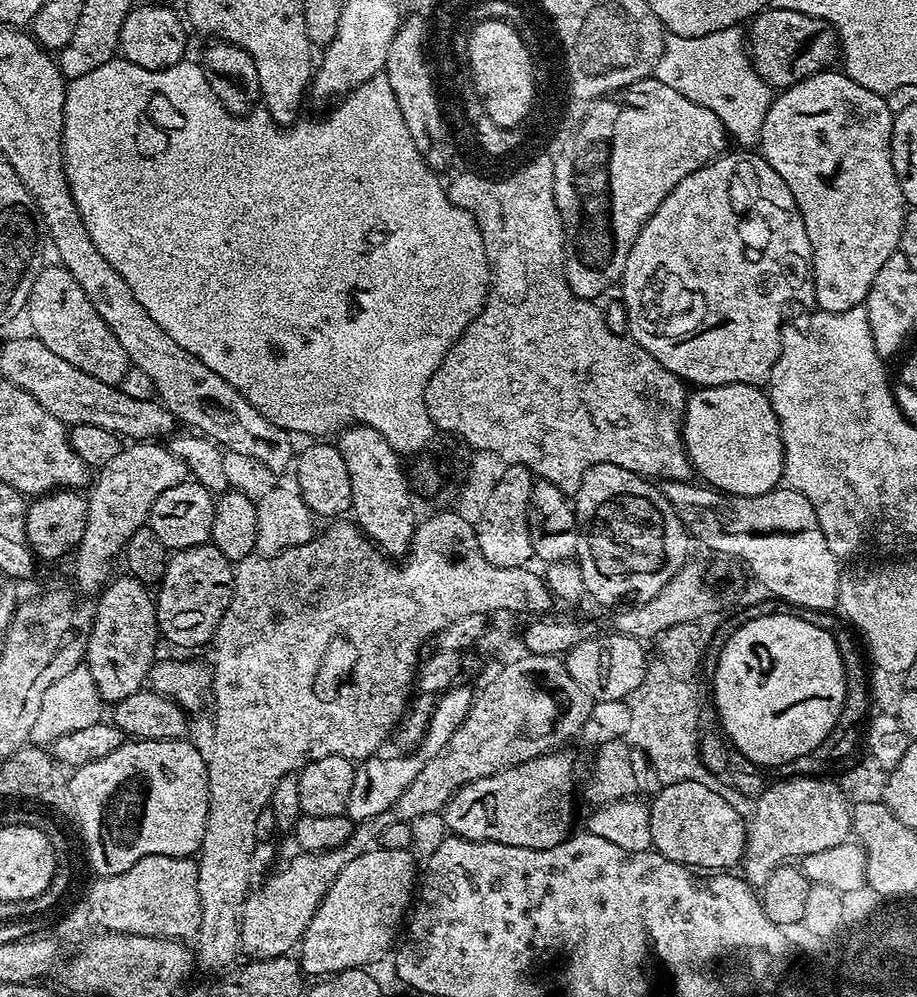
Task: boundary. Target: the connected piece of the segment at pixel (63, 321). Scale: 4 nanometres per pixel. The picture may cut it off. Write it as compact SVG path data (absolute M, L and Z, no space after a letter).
M63 266L55 267L41 267L30 290L26 317L32 323L31 331L43 342L46 350L54 350L58 358L66 358L70 366L78 366L78 370L98 378L98 382L119 385L130 367L126 350L118 346L118 338L114 338L110 326L106 326L98 310L90 306L90 298L82 294L82 286L74 282L72 275Z

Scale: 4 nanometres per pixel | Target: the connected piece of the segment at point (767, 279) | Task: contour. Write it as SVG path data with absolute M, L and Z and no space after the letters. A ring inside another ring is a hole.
M736 150L738 152L725 151L723 154L711 160L706 166L694 170L654 210L652 217L642 226L638 238L634 238L634 246L630 246L630 258L626 258L626 266L622 277L622 289L624 288L624 308L628 311L627 335L635 340L642 350L654 354L666 370L670 370L681 380L692 386L709 388L710 386L722 386L723 384L754 384L763 385L772 372L774 362L780 353L780 338L782 335L782 323L784 307L791 300L811 301L816 295L816 287L812 281L812 247L810 238L806 234L806 226L802 222L802 214L794 202L794 194L790 194L790 186L782 182L782 178L770 166L764 157L752 150Z

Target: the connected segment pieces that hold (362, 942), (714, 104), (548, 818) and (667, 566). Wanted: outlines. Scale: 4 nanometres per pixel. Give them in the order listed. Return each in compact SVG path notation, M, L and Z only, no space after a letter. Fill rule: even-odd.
M378 847L377 850L358 856L340 872L318 906L300 944L300 965L305 975L322 978L347 969L368 968L393 949L418 882L418 864L416 868L415 859L417 857L411 849L386 850Z
M739 25L700 36L700 76L712 76L712 84L708 84L708 96L692 96L692 92L682 94L692 102L713 110L723 122L725 131L740 143L737 145L744 148L757 147L766 110L773 102L774 92L754 70L751 56L747 52L745 31Z
M557 750L554 752L548 752L544 756L534 758L530 762L522 762L518 766L514 766L510 770L502 770L498 774L490 774L490 778L478 778L474 782L464 784L457 792L452 795L452 801L449 802L442 813L444 818L444 827L453 836L461 836L467 840L473 840L474 842L498 842L499 844L505 844L506 846L522 846L523 848L553 848L558 846L563 840L568 839L572 828L572 791L577 791L578 780L576 784L576 776L572 773L572 760L567 756L567 751Z
M599 464L590 466L582 478L574 497L576 509L576 531L580 537L576 547L576 556L582 570L584 591L593 596L600 604L612 604L615 600L624 600L629 605L644 604L678 574L683 564L689 563L688 531L682 526L678 514L674 514L674 506L656 488L651 479L639 476L637 472L622 470L622 466Z

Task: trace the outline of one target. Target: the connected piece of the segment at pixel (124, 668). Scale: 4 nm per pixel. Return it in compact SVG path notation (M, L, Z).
M122 574L122 577L111 579L99 593L98 602L93 607L93 621L91 632L88 635L85 665L94 677L103 701L115 704L122 698L128 698L147 683L152 666L156 661L156 640L159 637L157 626L156 603L147 585L132 576Z

